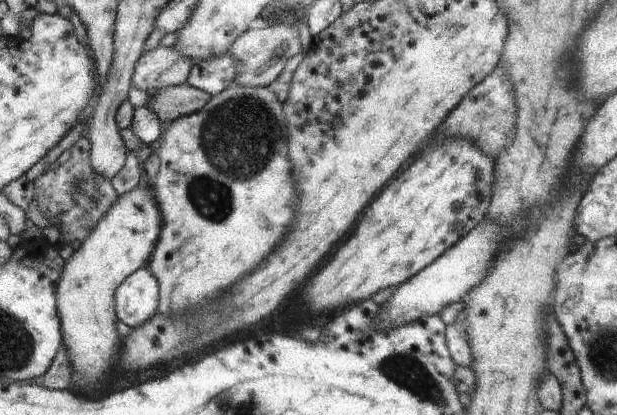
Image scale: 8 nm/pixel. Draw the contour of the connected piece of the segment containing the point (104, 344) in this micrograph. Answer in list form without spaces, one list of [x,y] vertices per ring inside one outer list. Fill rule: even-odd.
[[[137,185],[129,192],[118,195],[115,204],[105,213],[97,226],[82,240],[80,248],[68,258],[62,266],[61,279],[57,286],[57,311],[61,321],[62,340],[67,348],[67,356],[71,362],[73,372],[77,374],[75,380],[75,394],[85,398],[100,395],[93,394],[101,388],[101,380],[105,378],[111,362],[119,350],[121,338],[117,332],[116,300],[117,288],[141,267],[147,267],[153,256],[156,244],[159,242],[163,228],[163,217],[155,206],[153,186],[142,187]]]

